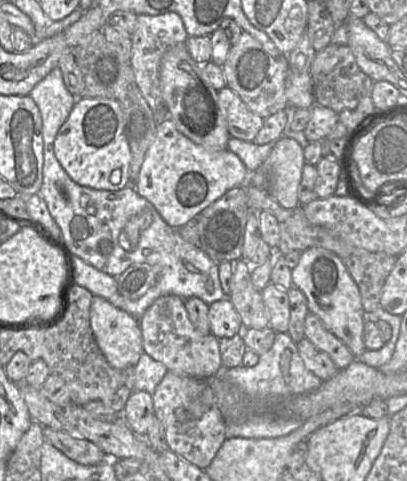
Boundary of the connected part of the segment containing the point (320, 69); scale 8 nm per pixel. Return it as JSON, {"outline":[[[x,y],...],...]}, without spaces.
{"outline":[[[331,43],[326,46],[315,56],[308,72],[311,76],[316,103],[337,113],[356,108],[363,97],[370,96],[375,82],[360,69],[347,45]]]}

